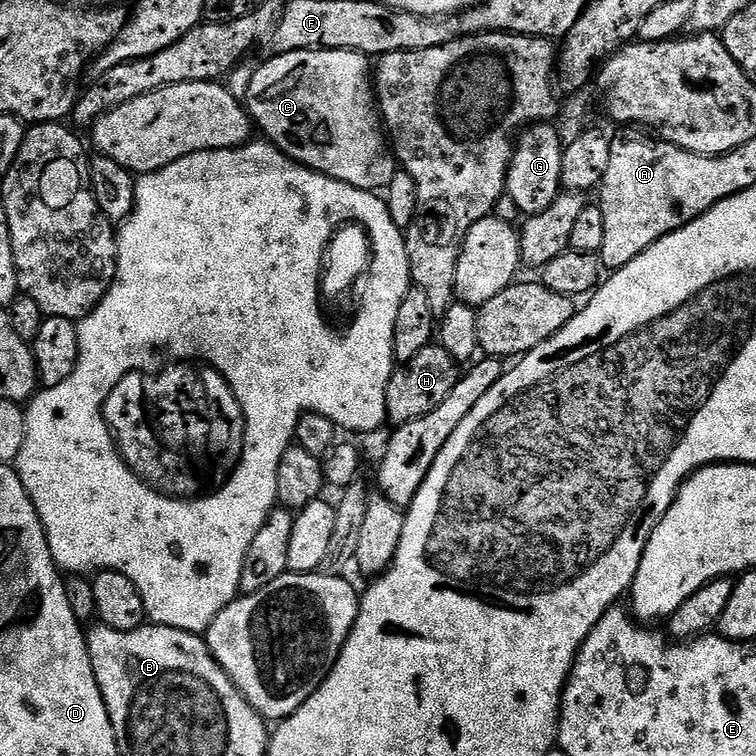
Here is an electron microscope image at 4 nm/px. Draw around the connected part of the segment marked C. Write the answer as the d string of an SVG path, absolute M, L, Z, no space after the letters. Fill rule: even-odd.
M280 52L268 60L248 80L246 111L255 127L265 132L289 160L320 172L323 176L346 182L358 190L379 193L395 178L398 161L386 143L386 132L374 95L369 57L360 52Z

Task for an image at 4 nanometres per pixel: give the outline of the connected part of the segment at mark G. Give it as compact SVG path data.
M552 122L529 124L517 136L512 149L512 160L508 164L504 187L525 217L542 214L542 210L551 206L554 198L558 198L562 191L562 154L565 141L560 140L560 132L556 126Z

